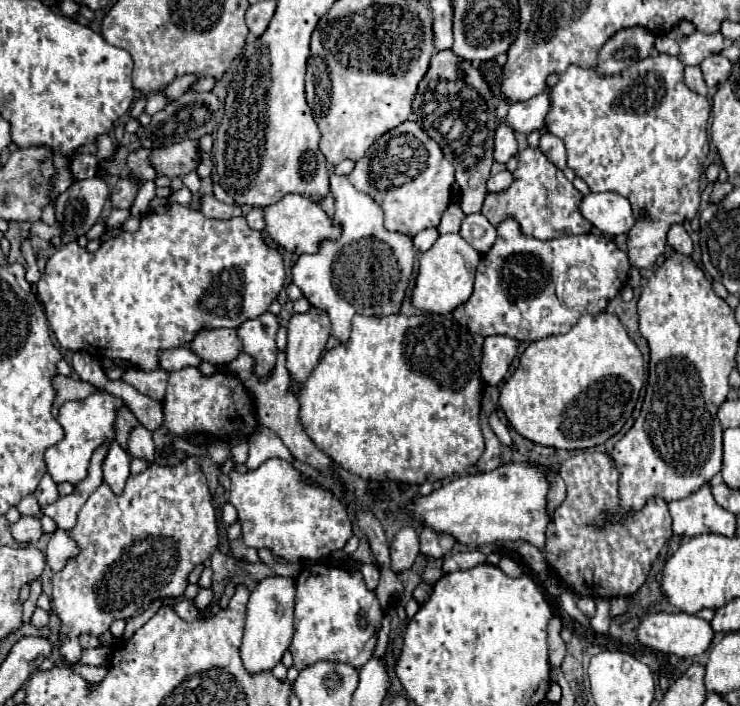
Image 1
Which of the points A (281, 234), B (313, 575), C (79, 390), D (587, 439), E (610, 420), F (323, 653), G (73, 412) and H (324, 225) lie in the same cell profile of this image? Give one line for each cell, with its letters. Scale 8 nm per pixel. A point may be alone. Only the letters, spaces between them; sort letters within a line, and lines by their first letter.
A H
B F
C
D E
G

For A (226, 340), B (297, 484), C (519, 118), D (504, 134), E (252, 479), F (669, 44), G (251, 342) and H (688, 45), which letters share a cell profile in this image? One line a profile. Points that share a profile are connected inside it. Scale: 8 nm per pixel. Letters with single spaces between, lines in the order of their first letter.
A
B E
C
D
F
G
H

